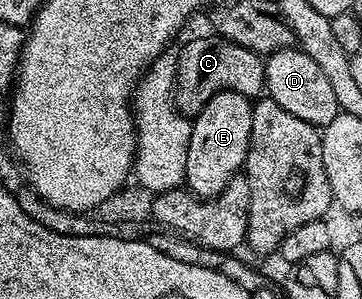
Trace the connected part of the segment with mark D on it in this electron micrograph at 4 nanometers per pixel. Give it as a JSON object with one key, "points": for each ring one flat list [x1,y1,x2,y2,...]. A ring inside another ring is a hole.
{"points":[[299,47,279,49,276,53,267,54,264,63,264,87,267,96,278,103,278,107,283,107,290,111,290,115,298,115,298,119,317,127,330,124,337,113,341,112,325,73]]}

